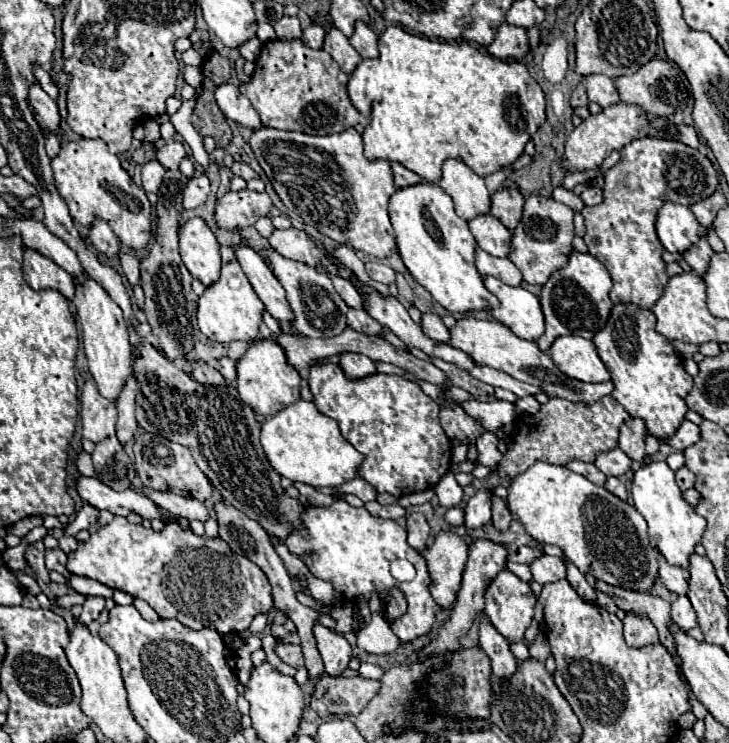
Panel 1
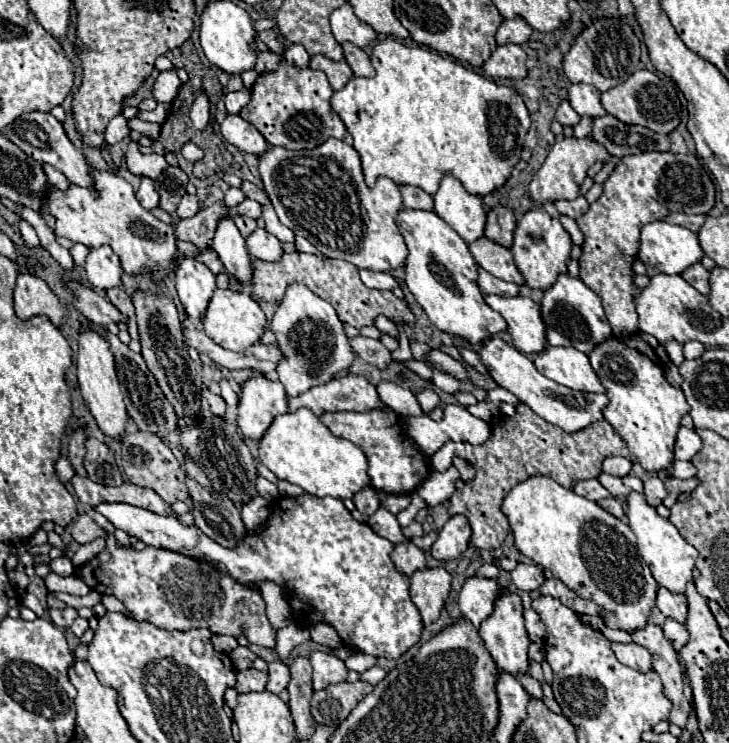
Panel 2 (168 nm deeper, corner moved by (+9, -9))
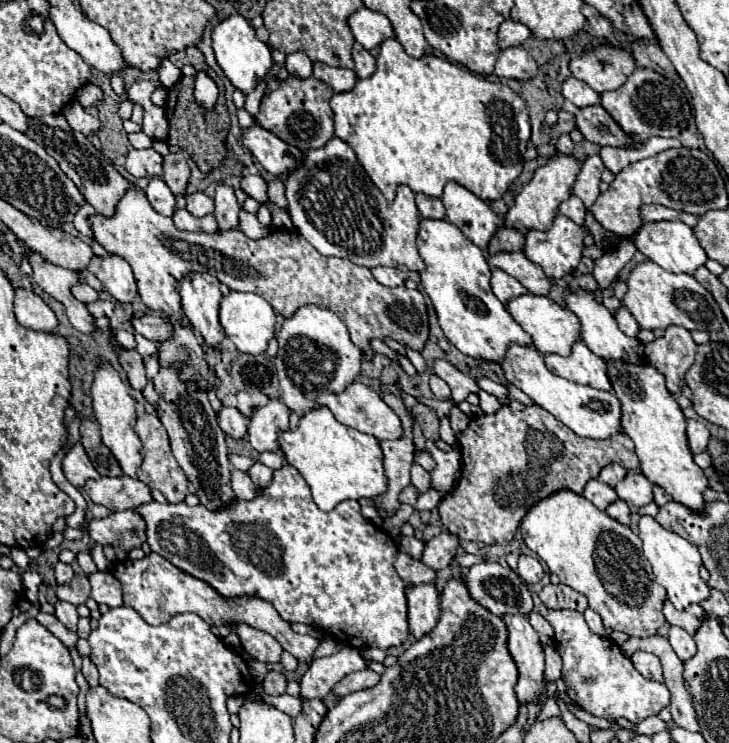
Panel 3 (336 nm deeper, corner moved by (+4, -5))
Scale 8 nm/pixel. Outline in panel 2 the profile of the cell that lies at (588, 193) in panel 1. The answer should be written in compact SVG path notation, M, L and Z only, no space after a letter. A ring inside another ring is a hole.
M578 196L576 200L558 200L554 202L554 206L560 214L566 214L570 218L580 218L588 210L588 200L584 196Z

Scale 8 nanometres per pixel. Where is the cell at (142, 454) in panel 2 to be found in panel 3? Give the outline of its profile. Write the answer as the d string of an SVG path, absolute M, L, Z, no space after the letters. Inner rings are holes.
M143 414L137 418L137 426L135 426L137 436L143 442L143 466L139 468L139 480L145 482L149 488L159 490L167 502L183 502L187 496L187 476L181 470L181 466L177 464L173 452L171 452L171 444L169 444L169 436L167 430L163 428L161 420L155 414Z

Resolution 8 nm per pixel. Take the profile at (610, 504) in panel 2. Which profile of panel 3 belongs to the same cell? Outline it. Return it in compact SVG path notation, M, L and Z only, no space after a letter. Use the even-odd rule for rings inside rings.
M617 500L617 502L613 502L607 510L605 510L611 518L615 518L617 522L621 522L621 524L625 524L625 526L629 526L629 520L631 520L631 512L629 512L629 506L623 502L623 500Z

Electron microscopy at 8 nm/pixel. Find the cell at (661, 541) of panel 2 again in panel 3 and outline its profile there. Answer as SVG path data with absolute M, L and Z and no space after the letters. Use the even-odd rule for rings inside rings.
M641 516L639 538L643 540L643 554L653 566L653 574L657 582L667 590L667 598L677 610L683 610L689 604L699 604L709 598L709 586L699 576L701 556L697 546L689 544L685 538L677 536L675 532L661 528L651 516Z

